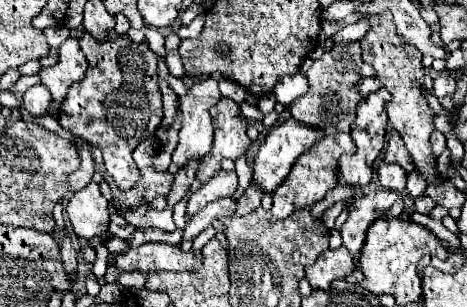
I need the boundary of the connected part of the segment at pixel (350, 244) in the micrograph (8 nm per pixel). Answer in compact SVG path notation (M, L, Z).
M389 190L373 192L349 204L349 218L339 232L343 238L343 246L353 254L355 262L361 256L361 248L365 244L365 232L369 230L369 224L373 224L373 220L381 216L401 216L401 212L403 212L401 194Z

